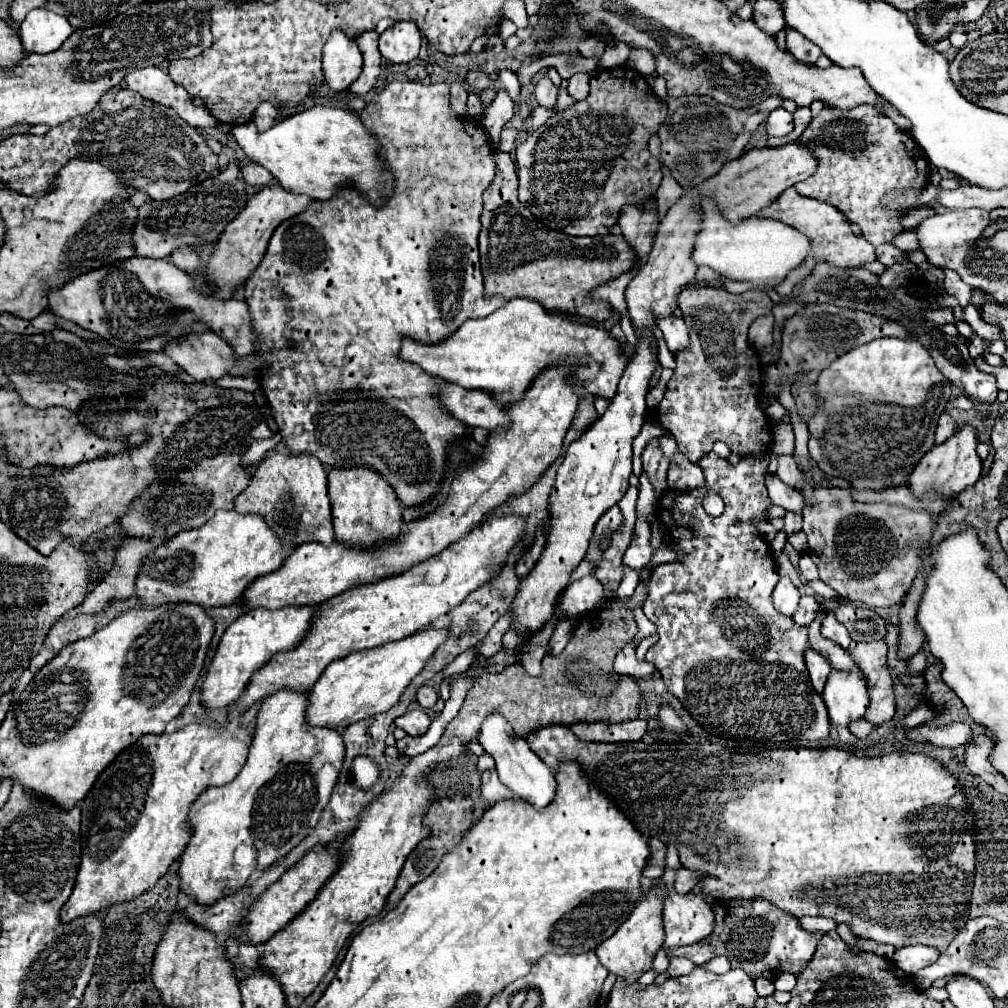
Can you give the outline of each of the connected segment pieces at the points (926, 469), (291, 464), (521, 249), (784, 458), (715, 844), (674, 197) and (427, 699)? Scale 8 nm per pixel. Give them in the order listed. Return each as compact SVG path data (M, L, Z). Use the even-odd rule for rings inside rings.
M964 425L954 437L950 437L946 443L936 445L934 449L930 449L922 461L918 463L918 467L914 469L914 473L908 479L908 489L912 491L912 495L916 499L920 499L922 495L926 495L926 491L936 491L942 499L950 499L956 497L960 491L972 487L978 479L980 479L980 471L982 471L982 461L976 455L976 429L972 425Z
M270 451L260 467L254 471L254 477L246 491L238 495L236 511L244 515L254 513L266 519L278 539L288 543L290 547L298 547L308 541L318 541L326 547L334 543L326 469L318 459L310 455L284 455L278 451ZM304 511L314 515L314 525L302 523Z
M494 149L492 159L496 163L496 177L484 191L484 211L480 217L480 261L484 265L496 265L482 267L486 295L502 295L506 299L526 297L538 301L548 311L576 311L580 317L606 321L612 313L612 305L604 299L594 299L590 293L634 267L636 255L630 243L620 233L570 237L562 231L540 227L518 201L518 179L512 157Z
M780 455L778 457L778 471L776 471L776 475L782 481L786 481L788 485L794 485L794 483L798 483L798 479L802 479L802 471L798 471L796 461L794 461L792 455Z
M712 743L710 751L710 783L714 783L714 791L710 791L710 799L702 795L698 803L694 803L694 811L690 811L690 833L688 837L670 839L676 843L680 853L680 863L692 871L704 871L708 877L700 881L702 893L714 899L766 899L778 909L794 915L796 919L804 915L812 917L828 917L838 923L846 923L856 935L874 939L878 943L890 943L896 949L904 945L932 945L938 951L946 951L950 945L950 915L960 915L960 911L968 911L970 893L974 885L976 857L974 857L974 839L972 831L976 827L974 815L968 809L966 795L962 791L960 781L936 759L928 753L890 753L882 757L856 757L850 751L826 747L826 749L808 749L808 747L786 747L786 749L764 749L764 751L732 751L718 743Z
M662 167L662 173L664 173L664 179L658 187L658 193L656 193L656 205L658 205L658 215L660 219L668 213L668 209L684 195L684 189L672 179L672 175L666 171L666 167Z
M424 685L424 687L420 687L418 689L418 703L424 707L424 709L430 709L430 707L434 707L434 703L438 701L438 693L430 687L430 685Z

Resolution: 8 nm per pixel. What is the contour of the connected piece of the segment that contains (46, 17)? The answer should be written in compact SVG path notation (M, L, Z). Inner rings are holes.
M34 9L20 25L20 39L26 53L52 53L74 33L66 17L48 9Z

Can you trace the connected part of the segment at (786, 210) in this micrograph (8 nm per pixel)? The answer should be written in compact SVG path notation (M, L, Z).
M794 187L786 189L772 205L768 205L766 209L758 211L756 217L766 217L766 219L776 219L776 221L782 221L794 229L798 229L800 233L804 233L810 243L812 243L812 251L810 255L804 259L804 263L800 267L796 267L794 271L790 271L786 275L786 279L782 283L776 285L776 291L780 295L790 295L794 285L798 281L802 281L806 275L810 275L810 271L814 269L816 263L822 263L822 261L828 261L828 263L834 263L836 267L860 267L864 263L870 263L876 259L874 255L874 247L864 239L864 237L856 237L850 229L850 221L836 209L836 207L830 207L828 203L822 203L822 201L816 201L816 199L810 199L810 197L804 197L800 195Z

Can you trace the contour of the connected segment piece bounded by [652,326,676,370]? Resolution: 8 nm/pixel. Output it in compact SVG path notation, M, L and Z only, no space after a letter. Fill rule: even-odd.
M657 326L652 327L652 331L658 342L658 361L663 368L670 368L674 370L676 368L675 357L667 348L663 334Z

